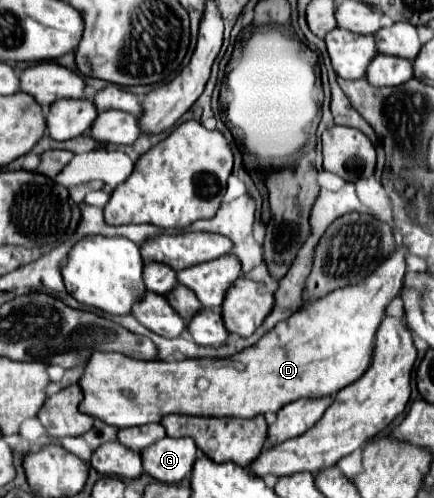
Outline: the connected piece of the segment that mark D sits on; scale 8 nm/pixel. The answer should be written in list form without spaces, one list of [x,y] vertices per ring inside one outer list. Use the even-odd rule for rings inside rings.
[[[405,247],[395,249],[363,283],[335,289],[309,303],[287,321],[277,323],[255,345],[225,359],[141,361],[121,353],[91,355],[79,379],[85,395],[79,411],[123,429],[159,423],[169,413],[249,419],[259,413],[279,411],[301,397],[335,395],[369,367],[375,331],[385,317],[387,305],[403,287],[405,251]],[[201,377],[209,381],[209,387],[197,387]]]

